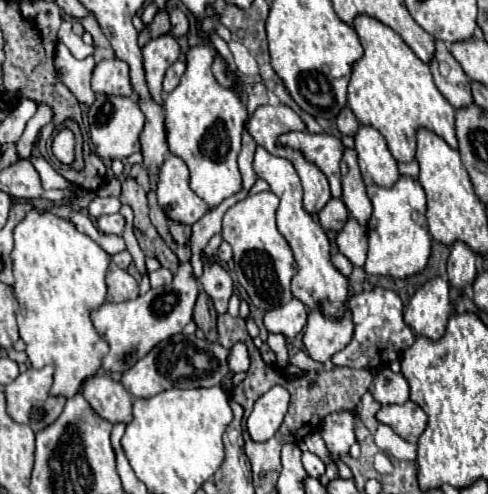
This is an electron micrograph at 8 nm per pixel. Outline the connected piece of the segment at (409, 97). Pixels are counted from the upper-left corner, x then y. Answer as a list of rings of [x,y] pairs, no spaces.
[[[358,14],[354,30],[360,38],[364,54],[354,62],[348,84],[348,106],[362,124],[374,126],[388,142],[392,156],[410,162],[416,154],[416,130],[426,126],[458,148],[454,136],[454,106],[438,92],[430,68],[410,50],[410,46],[386,24],[376,18]]]

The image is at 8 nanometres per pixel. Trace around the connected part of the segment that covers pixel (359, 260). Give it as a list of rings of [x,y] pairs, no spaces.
[[[352,216],[344,224],[344,228],[336,234],[336,248],[344,254],[354,266],[364,266],[366,250],[368,250],[368,236],[366,228],[354,220]]]

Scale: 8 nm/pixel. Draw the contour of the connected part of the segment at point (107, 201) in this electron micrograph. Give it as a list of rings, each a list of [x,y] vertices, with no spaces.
[[[96,196],[94,200],[90,200],[88,204],[88,212],[92,218],[98,218],[102,214],[114,214],[120,210],[120,200],[118,198],[102,198],[102,196]]]

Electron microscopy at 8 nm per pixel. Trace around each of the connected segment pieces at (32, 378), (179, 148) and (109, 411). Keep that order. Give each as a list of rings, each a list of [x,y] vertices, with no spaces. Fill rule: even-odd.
[[[46,366],[42,370],[36,368],[28,368],[26,372],[22,372],[16,380],[12,380],[10,384],[4,386],[4,394],[6,394],[6,410],[12,416],[12,420],[22,422],[22,424],[30,424],[30,428],[34,432],[40,432],[42,428],[50,426],[60,414],[62,408],[66,404],[64,396],[52,396],[50,394],[50,386],[52,386],[52,372],[54,368]]]
[[[198,44],[186,54],[186,72],[180,84],[166,96],[164,122],[166,142],[174,156],[180,156],[190,170],[190,188],[214,210],[224,198],[242,190],[242,178],[236,164],[240,154],[240,134],[248,118],[246,104],[234,90],[222,88],[212,74],[216,50]]]
[[[98,372],[84,380],[82,396],[90,402],[96,414],[108,422],[130,422],[132,418],[132,396],[128,390],[112,380],[110,374]]]

